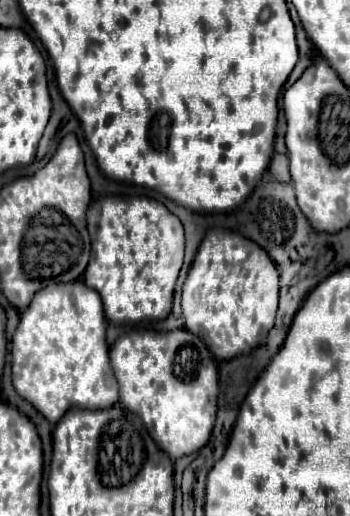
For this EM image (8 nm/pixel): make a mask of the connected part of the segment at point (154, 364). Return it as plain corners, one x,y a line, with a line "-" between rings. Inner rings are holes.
177,328
171,332
129,332
129,334
121,334
115,344
111,346
111,366
115,372
115,378
119,382
119,402
141,416
141,420
145,422
151,438
159,444
159,448
163,452
169,454
171,460
181,458
185,454
191,454
199,448
203,448
211,436
211,428
215,424
215,416
217,416
217,392
219,392
219,380
217,380
217,364
213,360
213,356
209,354
207,346
201,342
201,338
197,338
195,334
191,334
185,328
-
185,342
199,342
199,372
195,368
195,372
191,374
189,382
183,382
179,378
175,378
173,374
173,362
175,362
175,354
177,350
185,344

